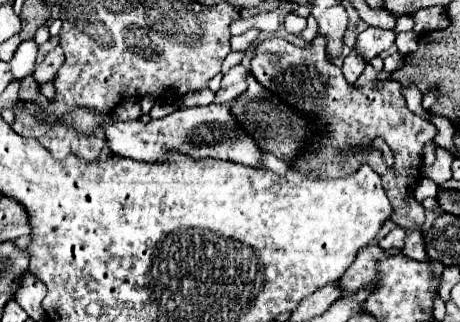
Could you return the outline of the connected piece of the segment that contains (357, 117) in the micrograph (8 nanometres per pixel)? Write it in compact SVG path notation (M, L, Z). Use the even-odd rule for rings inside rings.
M266 39L262 41L258 47L256 47L256 53L254 53L254 59L252 59L252 75L254 79L268 91L272 91L276 97L280 97L280 101L284 101L286 105L290 105L292 109L296 109L298 113L308 113L308 117L312 121L322 121L322 129L324 131L324 139L322 145L318 147L312 147L312 149L306 149L302 153L298 153L298 157L292 161L292 167L298 169L302 175L314 175L316 179L340 179L340 177L348 177L352 175L360 165L370 165L380 177L382 177L382 183L384 183L384 191L392 203L392 217L390 221L394 221L396 225L404 227L404 229L418 229L422 227L424 223L424 213L426 209L422 207L422 204L414 199L414 189L418 187L418 180L420 172L418 167L422 163L422 149L424 145L436 137L436 127L424 119L420 119L418 115L414 115L408 107L406 107L406 99L402 95L402 87L400 83L396 81L372 81L364 87L354 87L354 85L348 85L344 75L342 75L342 69L336 67L334 63L328 63L328 59L324 59L324 43L318 43L314 39L312 45L308 47L296 47L284 39ZM374 137L382 137L392 153L394 153L394 165L392 167L386 167L380 151L376 147L372 147L372 139ZM352 147L362 147L360 153L354 153L352 155Z

